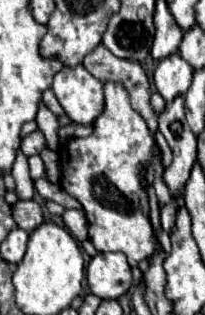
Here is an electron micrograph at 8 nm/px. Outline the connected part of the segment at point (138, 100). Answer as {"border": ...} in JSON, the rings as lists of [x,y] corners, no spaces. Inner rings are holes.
{"border":[[[98,45],[86,59],[84,67],[100,81],[100,83],[120,83],[130,93],[132,107],[146,119],[152,135],[158,129],[156,115],[150,107],[150,83],[140,67],[140,63],[120,59],[112,55],[104,45]]]}

